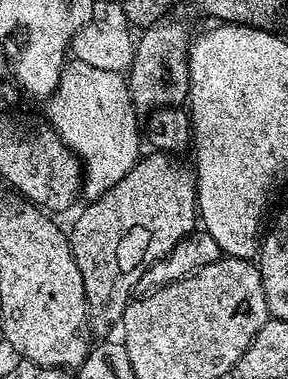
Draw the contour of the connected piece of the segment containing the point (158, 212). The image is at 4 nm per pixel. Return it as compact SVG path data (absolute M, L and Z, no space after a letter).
M154 150L153 155L148 153L142 154L135 166L127 173L127 177L123 177L123 181L115 181L115 185L111 185L111 189L107 189L107 193L103 193L98 199L86 202L85 208L77 215L77 220L73 223L73 231L71 230L71 246L73 248L73 256L77 259L79 265L79 273L83 277L83 289L85 290L85 306L87 308L87 323L90 328L93 327L97 331L105 331L108 327L116 328L121 322L123 313L127 309L129 300L134 298L137 291L137 282L139 277L143 277L143 273L151 264L163 258L175 247L177 242L184 235L189 235L198 226L199 216L197 214L197 177L192 166L180 167L176 163L172 154Z

